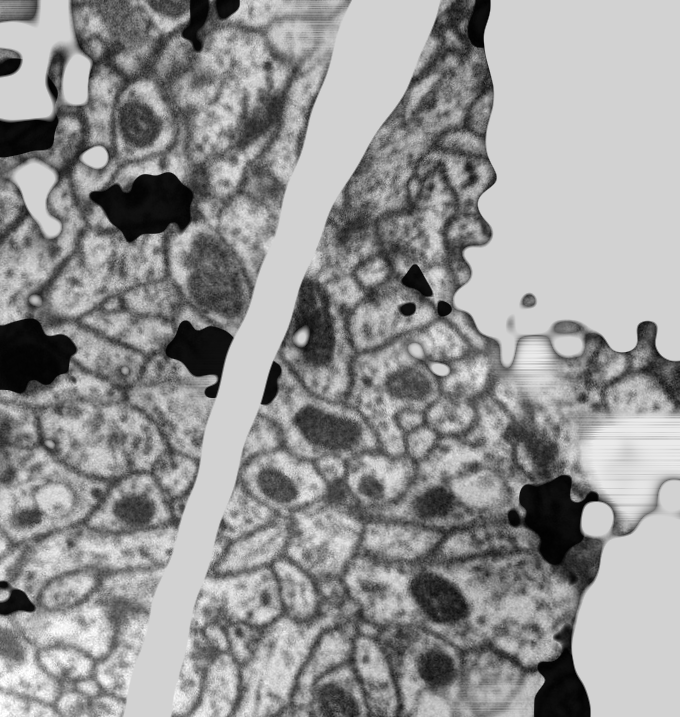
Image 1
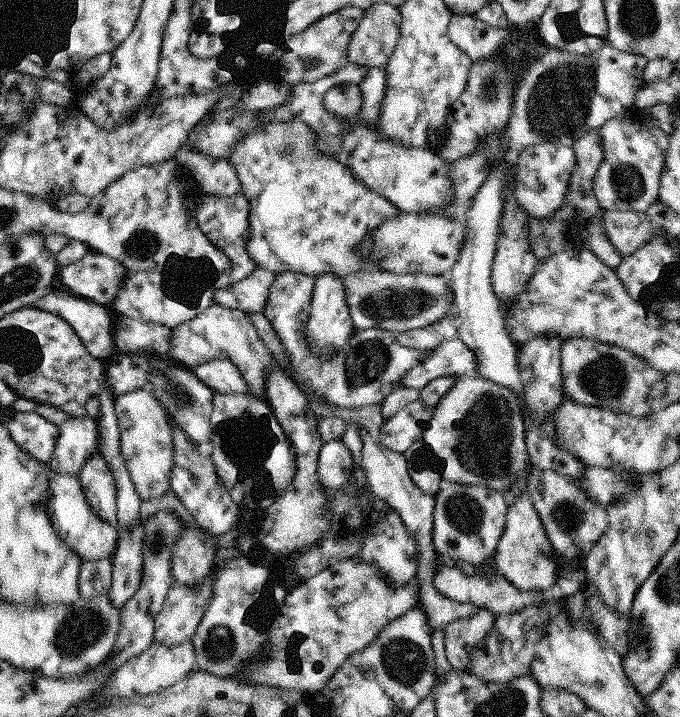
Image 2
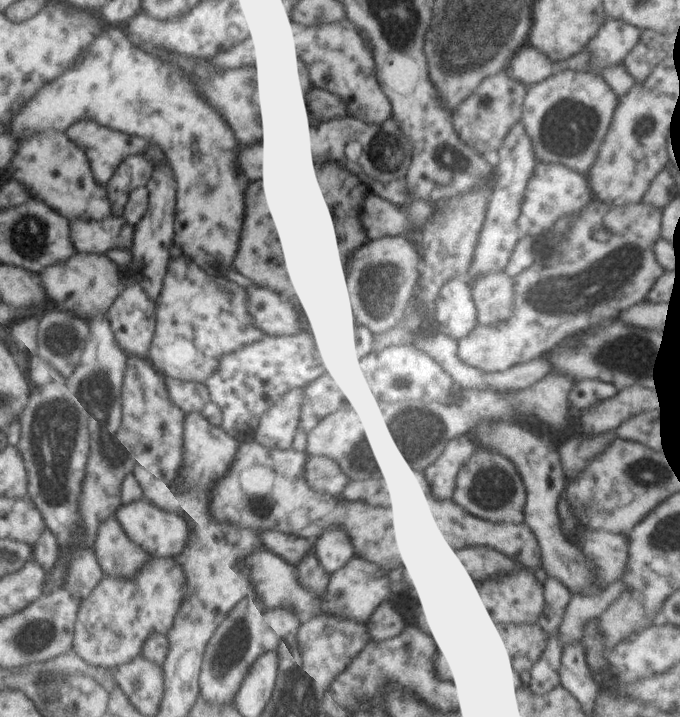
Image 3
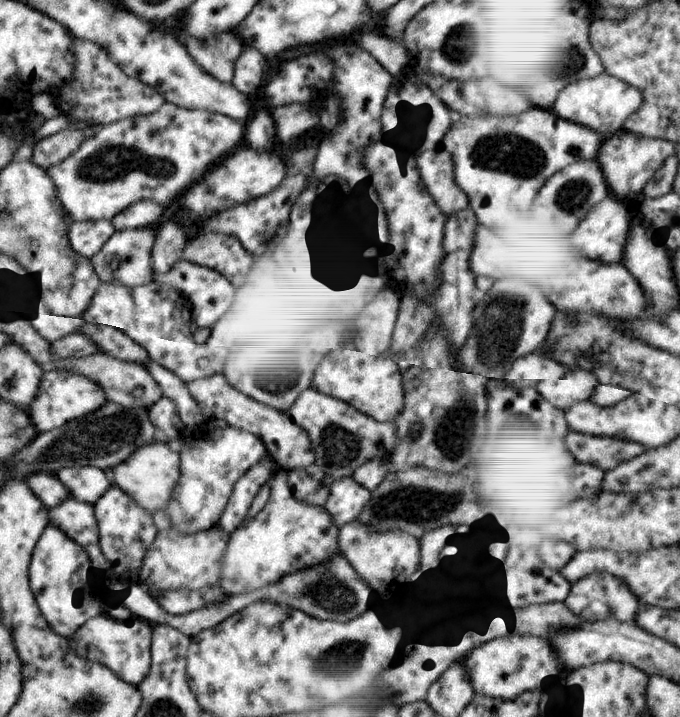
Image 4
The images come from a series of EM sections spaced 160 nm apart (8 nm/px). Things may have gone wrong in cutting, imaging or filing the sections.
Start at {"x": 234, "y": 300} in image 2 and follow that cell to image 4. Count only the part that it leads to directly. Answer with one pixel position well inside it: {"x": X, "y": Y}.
{"x": 168, "y": 246}

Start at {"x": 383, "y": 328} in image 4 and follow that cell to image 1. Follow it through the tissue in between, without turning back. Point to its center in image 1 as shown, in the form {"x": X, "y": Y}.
{"x": 373, "y": 272}

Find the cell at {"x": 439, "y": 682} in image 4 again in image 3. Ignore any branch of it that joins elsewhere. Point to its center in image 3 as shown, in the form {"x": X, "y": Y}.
{"x": 333, "y": 548}

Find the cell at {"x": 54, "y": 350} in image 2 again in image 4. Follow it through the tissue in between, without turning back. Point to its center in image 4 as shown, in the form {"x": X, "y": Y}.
{"x": 149, "y": 474}

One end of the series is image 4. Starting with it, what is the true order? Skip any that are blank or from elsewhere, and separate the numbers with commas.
4, 1, 3, 2

